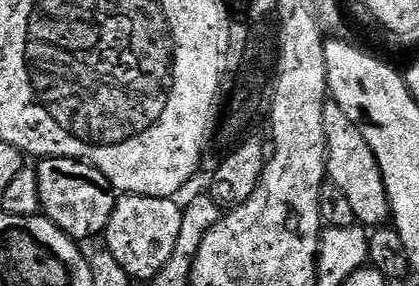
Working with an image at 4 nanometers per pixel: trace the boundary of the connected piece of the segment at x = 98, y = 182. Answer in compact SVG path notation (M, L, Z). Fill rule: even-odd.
M52 156L37 165L42 208L51 220L79 242L98 236L114 220L120 196L114 183L94 164L67 156Z

